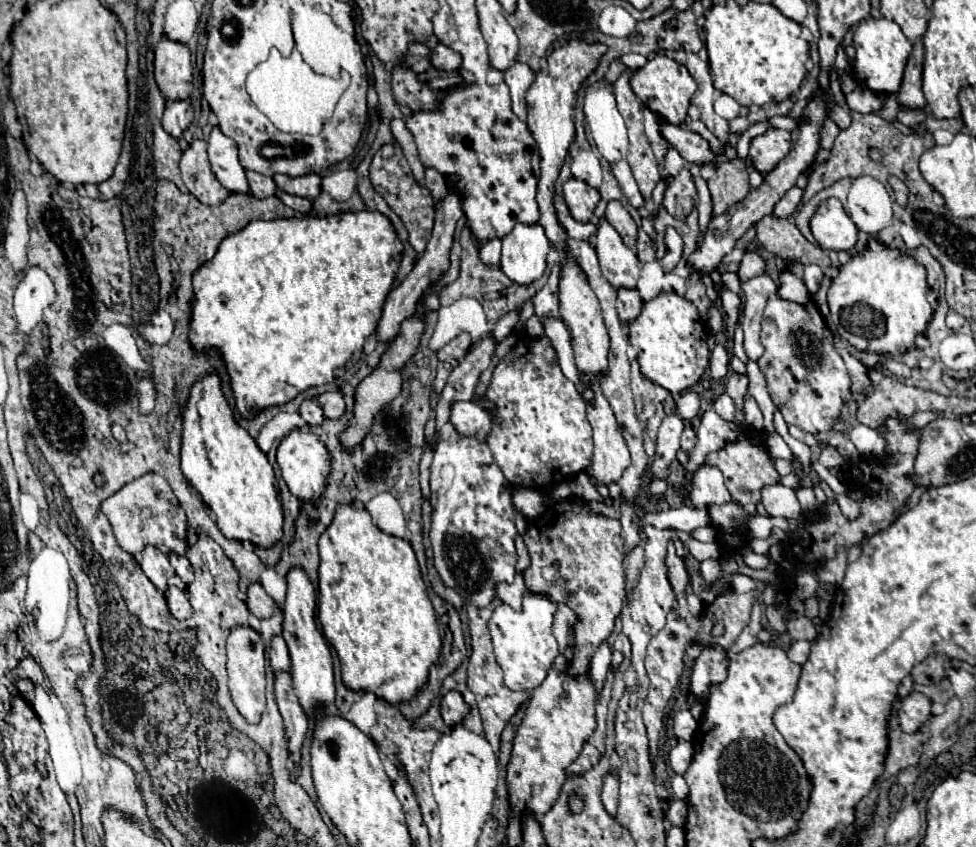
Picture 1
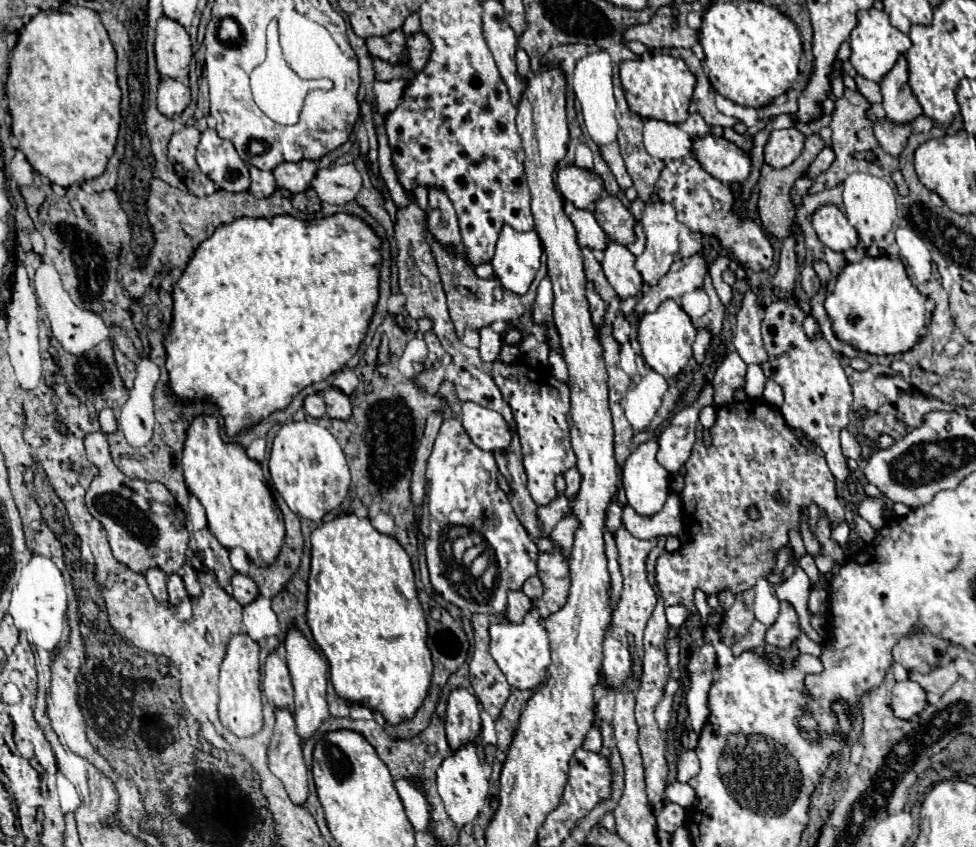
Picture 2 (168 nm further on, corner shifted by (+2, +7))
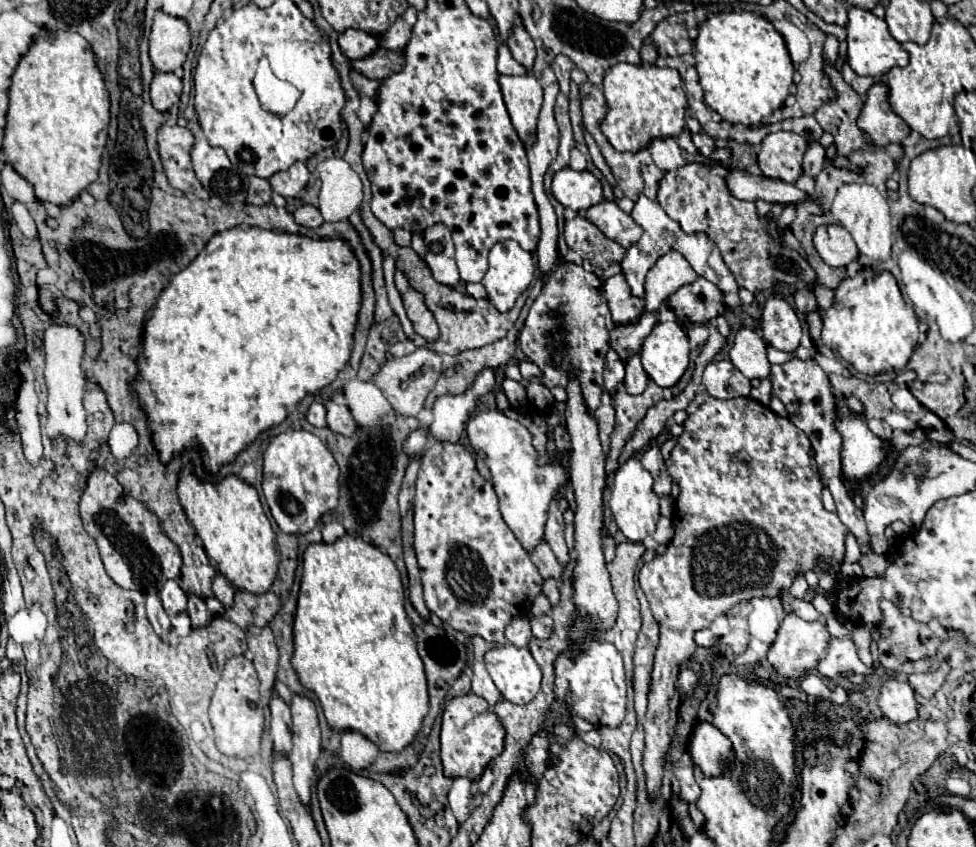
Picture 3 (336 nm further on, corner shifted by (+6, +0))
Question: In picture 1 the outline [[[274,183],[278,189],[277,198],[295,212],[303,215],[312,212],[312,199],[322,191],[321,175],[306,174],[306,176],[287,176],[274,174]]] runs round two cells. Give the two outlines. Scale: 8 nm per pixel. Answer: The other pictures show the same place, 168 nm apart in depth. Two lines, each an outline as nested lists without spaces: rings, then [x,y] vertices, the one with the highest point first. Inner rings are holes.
[[[274,174],[274,183],[278,192],[287,192],[294,196],[302,198],[314,199],[319,196],[322,191],[321,175],[306,174],[306,176],[287,176],[286,174]]]
[[[283,191],[278,192],[277,198],[279,198],[285,206],[289,206],[289,208],[295,212],[301,212],[303,215],[312,212],[311,199],[294,196]]]

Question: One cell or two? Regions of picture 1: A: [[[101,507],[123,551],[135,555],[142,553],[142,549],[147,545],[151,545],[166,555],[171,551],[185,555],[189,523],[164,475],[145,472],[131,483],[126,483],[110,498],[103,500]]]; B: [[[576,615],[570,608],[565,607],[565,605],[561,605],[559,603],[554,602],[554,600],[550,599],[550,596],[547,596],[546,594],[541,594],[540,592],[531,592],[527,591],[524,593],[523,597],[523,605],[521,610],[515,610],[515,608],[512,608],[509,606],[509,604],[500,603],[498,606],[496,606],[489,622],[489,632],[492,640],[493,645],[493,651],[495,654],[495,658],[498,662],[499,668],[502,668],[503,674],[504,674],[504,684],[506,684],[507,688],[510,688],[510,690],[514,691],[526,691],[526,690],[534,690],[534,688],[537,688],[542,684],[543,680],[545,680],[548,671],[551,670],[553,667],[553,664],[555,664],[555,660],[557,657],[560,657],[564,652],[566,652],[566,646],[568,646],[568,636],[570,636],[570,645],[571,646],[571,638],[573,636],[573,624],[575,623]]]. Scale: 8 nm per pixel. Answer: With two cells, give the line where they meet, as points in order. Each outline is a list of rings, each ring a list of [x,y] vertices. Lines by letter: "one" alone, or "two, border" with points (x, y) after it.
A: one
B: two, border (560, 604), (555, 613), (552, 632), (562, 653)

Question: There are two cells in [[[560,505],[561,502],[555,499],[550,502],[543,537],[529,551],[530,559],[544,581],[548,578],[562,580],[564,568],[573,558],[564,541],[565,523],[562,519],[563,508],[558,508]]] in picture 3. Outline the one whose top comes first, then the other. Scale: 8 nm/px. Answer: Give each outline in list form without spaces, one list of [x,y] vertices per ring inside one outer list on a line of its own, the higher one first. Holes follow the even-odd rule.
[[[555,499],[550,502],[547,518],[545,520],[543,537],[546,537],[546,541],[550,548],[552,548],[552,552],[554,552],[558,563],[561,567],[565,568],[573,556],[569,554],[569,548],[564,541],[565,523],[562,519],[563,508],[558,508],[560,505],[561,502],[556,501]]]
[[[542,537],[538,544],[529,551],[529,556],[544,581],[548,580],[548,578],[562,580],[564,568],[558,563],[552,548],[546,541],[546,537]]]

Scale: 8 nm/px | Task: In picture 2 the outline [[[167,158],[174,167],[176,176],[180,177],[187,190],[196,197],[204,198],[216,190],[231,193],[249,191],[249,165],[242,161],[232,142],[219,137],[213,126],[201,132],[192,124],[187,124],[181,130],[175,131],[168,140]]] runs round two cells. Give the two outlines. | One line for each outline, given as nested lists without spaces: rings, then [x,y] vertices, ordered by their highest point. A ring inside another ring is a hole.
[[[187,124],[175,131],[168,140],[167,158],[187,190],[196,197],[204,198],[216,192],[217,187],[197,165],[195,154],[200,139],[201,131],[192,124]]]
[[[213,126],[201,132],[195,159],[217,190],[231,193],[249,191],[251,178],[249,165],[242,161],[232,142],[219,137]]]

